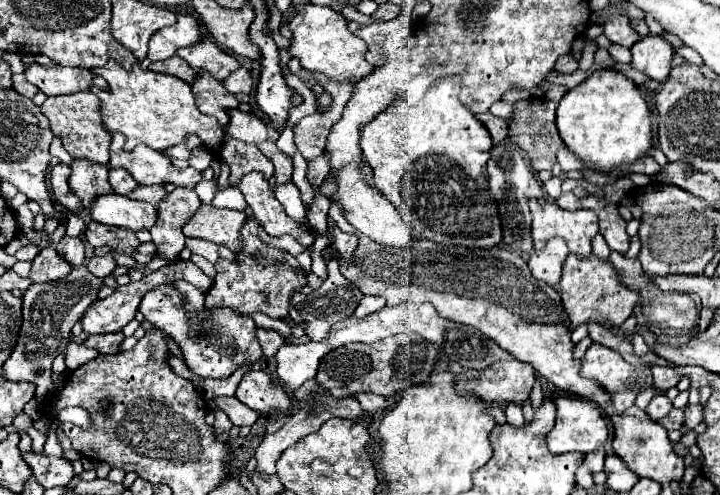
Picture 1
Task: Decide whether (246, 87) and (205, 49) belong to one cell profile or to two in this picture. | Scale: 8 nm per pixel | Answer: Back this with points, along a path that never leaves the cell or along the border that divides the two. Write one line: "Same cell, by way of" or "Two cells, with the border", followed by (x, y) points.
Two cells, with the border (223, 82), (226, 81), (226, 78), (230, 76), (232, 72), (238, 71), (238, 68), (241, 67)

